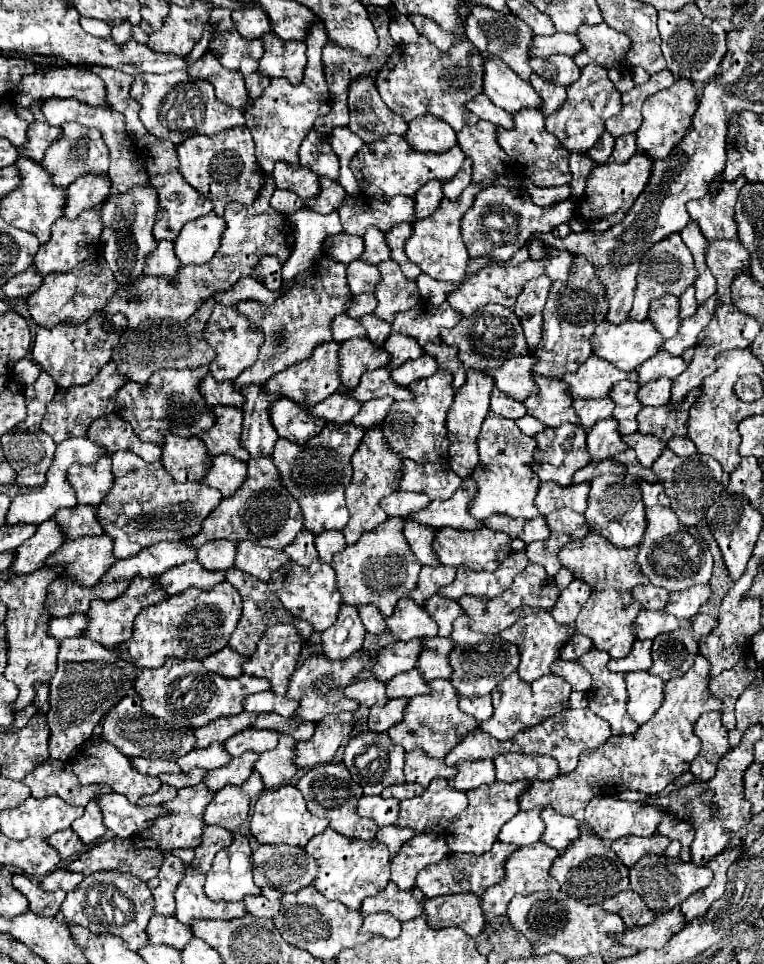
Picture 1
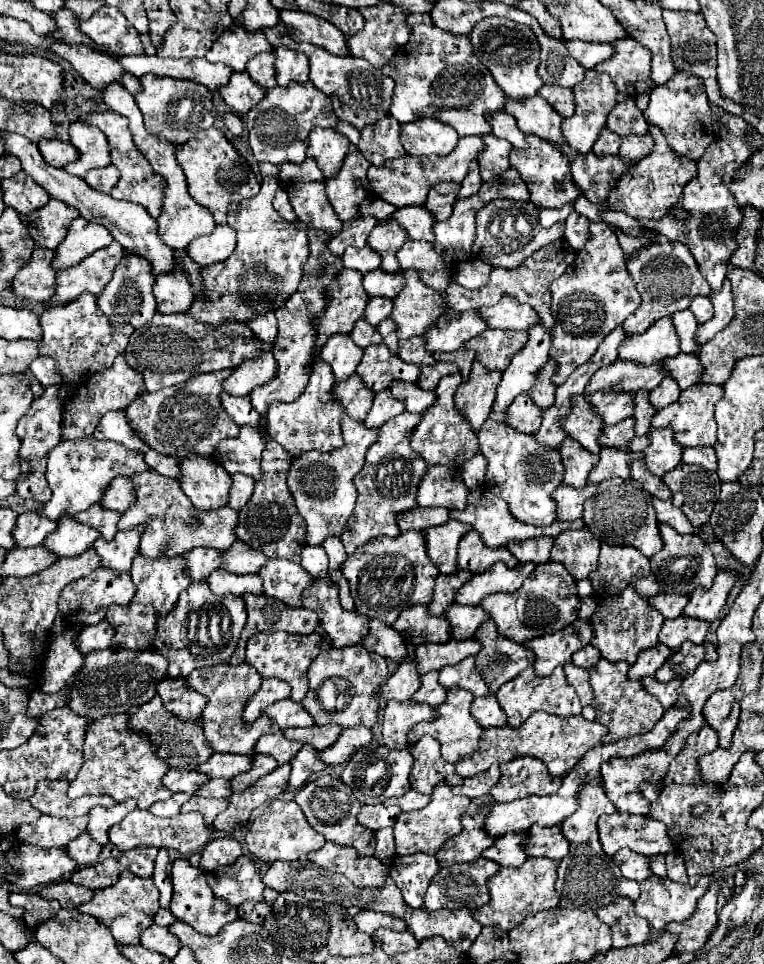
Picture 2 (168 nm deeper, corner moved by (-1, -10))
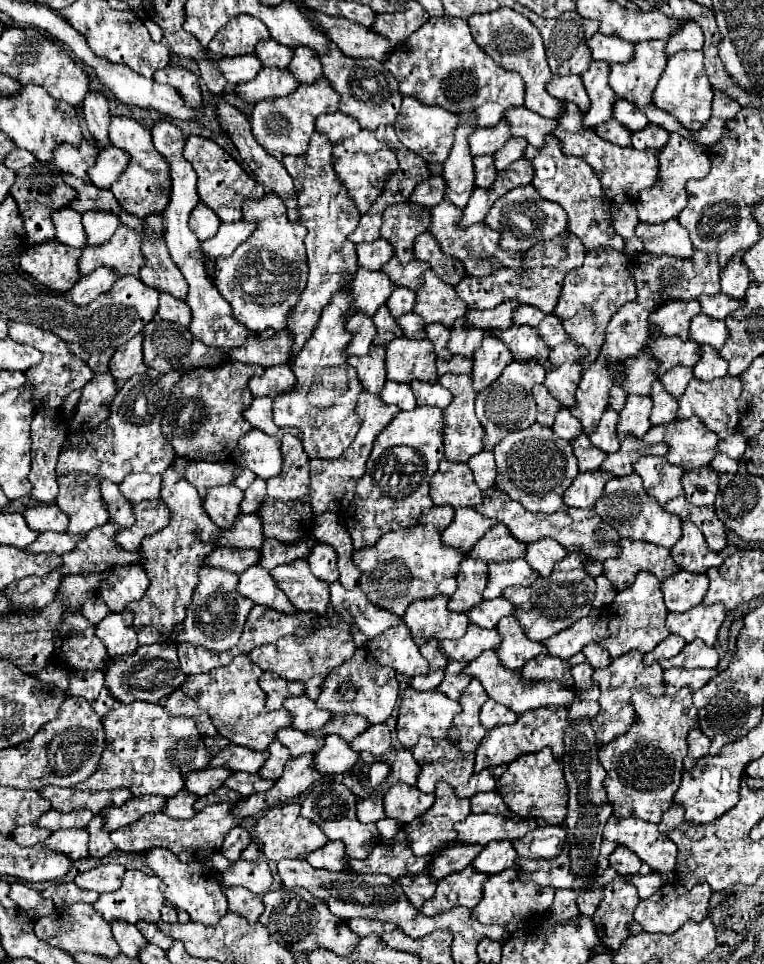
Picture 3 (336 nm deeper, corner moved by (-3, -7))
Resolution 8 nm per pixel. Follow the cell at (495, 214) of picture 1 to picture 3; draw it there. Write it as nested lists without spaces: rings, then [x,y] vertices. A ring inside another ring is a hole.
[[[533,185],[517,187],[509,193],[505,193],[487,213],[485,223],[491,229],[497,229],[501,233],[501,247],[513,249],[513,251],[527,251],[539,241],[549,241],[561,233],[567,231],[567,217],[565,211],[547,199],[543,199]]]

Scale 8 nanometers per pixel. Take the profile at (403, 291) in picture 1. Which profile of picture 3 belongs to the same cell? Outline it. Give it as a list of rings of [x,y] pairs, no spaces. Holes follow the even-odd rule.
[[[429,271],[425,273],[425,285],[417,291],[413,313],[425,317],[425,323],[443,323],[453,327],[453,321],[467,313],[467,305],[451,285],[445,285],[437,273]]]

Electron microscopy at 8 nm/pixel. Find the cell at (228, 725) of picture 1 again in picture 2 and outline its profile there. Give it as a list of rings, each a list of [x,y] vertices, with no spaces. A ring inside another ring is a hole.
[[[245,662],[239,666],[217,664],[211,668],[199,668],[199,670],[191,672],[191,676],[187,676],[187,680],[189,680],[191,688],[195,688],[197,692],[201,692],[203,696],[209,698],[207,710],[203,708],[203,732],[205,732],[205,740],[211,744],[211,748],[215,752],[251,754],[259,736],[279,730],[279,726],[271,718],[265,718],[265,716],[257,718],[251,724],[241,720],[243,702],[247,702],[249,696],[255,690],[259,690],[259,684],[263,682],[263,678],[255,672],[253,666],[247,666]]]

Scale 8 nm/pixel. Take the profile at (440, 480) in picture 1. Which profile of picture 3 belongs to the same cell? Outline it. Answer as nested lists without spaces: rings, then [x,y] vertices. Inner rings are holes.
[[[443,459],[431,483],[431,499],[435,505],[451,507],[477,507],[483,503],[483,493],[473,481],[467,463],[453,463]]]

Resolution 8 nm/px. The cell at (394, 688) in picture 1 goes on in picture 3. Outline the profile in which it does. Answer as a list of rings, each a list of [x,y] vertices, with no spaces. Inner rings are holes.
[[[451,661],[447,665],[447,671],[445,671],[445,681],[437,687],[437,691],[447,695],[449,699],[459,699],[463,689],[471,681],[471,675],[463,673],[465,667],[467,667],[467,661]]]

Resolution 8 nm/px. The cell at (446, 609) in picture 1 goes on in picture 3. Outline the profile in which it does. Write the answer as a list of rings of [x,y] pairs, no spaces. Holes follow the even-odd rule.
[[[499,597],[499,599],[491,599],[491,601],[481,601],[481,605],[477,605],[477,609],[471,609],[467,615],[469,615],[471,623],[475,623],[483,629],[493,629],[501,617],[513,615],[515,609],[517,609],[517,605]]]

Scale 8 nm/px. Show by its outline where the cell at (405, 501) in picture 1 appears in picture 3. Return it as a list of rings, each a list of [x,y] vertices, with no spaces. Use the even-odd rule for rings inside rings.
[[[443,505],[443,507],[431,507],[423,517],[421,517],[421,523],[431,523],[435,525],[437,529],[447,529],[449,523],[453,521],[453,515],[455,515],[455,509],[449,507],[449,505]]]

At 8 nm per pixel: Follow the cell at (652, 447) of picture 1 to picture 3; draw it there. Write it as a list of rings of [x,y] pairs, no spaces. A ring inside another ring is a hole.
[[[699,417],[675,419],[667,425],[651,427],[645,439],[651,443],[665,441],[669,445],[667,459],[685,471],[707,467],[709,461],[719,453],[717,433],[709,431]]]

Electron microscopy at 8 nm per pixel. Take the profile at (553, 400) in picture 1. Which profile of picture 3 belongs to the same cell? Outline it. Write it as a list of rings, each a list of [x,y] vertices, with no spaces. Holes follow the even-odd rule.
[[[607,409],[603,413],[597,429],[589,435],[593,445],[603,449],[605,453],[615,453],[621,447],[621,441],[617,437],[617,421],[619,421],[619,413],[613,413]]]

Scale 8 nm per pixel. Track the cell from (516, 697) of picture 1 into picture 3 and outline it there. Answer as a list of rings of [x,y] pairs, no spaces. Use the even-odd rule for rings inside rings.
[[[577,653],[571,659],[561,659],[561,657],[553,657],[553,655],[537,655],[523,667],[523,673],[525,673],[525,677],[531,677],[531,681],[555,679],[555,681],[565,681],[573,689],[571,667],[579,665],[583,661],[585,661],[583,653]]]

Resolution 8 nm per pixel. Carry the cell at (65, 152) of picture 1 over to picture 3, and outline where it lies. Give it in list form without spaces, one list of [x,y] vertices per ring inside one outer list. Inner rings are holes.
[[[91,89],[83,101],[83,119],[87,123],[87,129],[91,131],[91,135],[97,139],[97,147],[103,149],[109,143],[109,121],[111,121],[111,111],[109,111],[109,103],[107,97],[97,91]]]

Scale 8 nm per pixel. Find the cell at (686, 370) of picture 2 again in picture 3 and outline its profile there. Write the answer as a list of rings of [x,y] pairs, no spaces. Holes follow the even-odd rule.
[[[703,345],[701,361],[693,367],[693,373],[701,381],[713,381],[717,377],[725,377],[727,375],[727,363],[719,355],[717,349],[713,349],[711,345]]]

